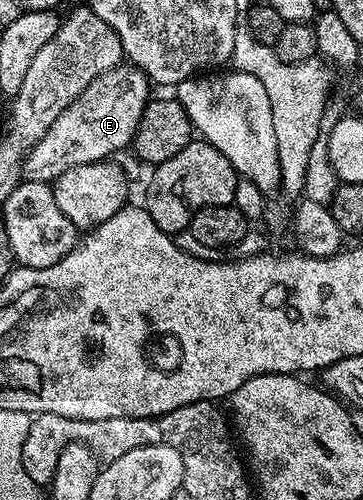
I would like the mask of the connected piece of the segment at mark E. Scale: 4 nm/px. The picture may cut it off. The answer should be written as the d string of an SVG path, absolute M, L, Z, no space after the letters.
M132 64L102 73L53 121L52 128L26 154L22 176L27 182L51 183L70 166L103 162L133 143L143 110L150 101L149 78Z

